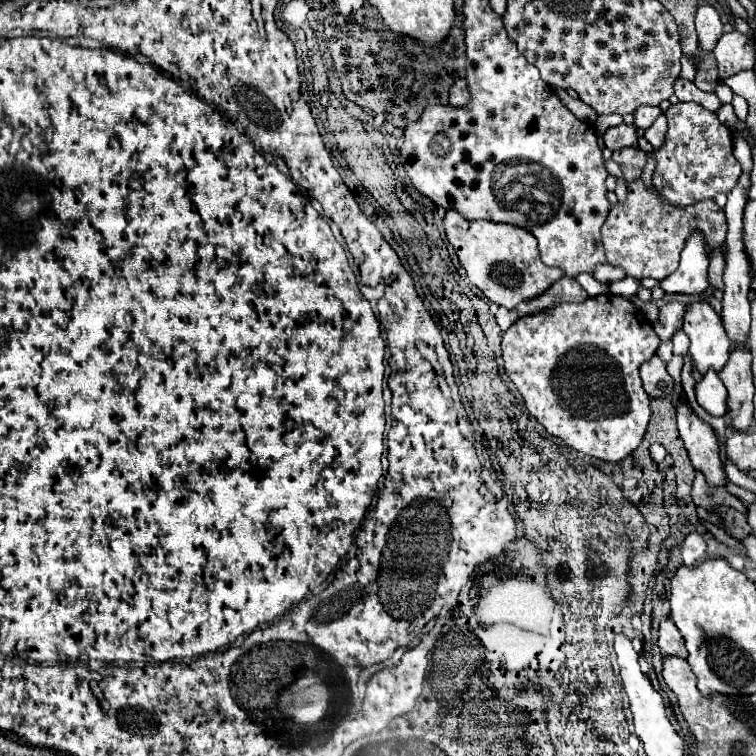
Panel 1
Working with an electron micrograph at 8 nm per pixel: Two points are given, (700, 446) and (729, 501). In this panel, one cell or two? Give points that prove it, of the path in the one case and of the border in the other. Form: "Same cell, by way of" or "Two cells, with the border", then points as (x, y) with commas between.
Two cells, with the border (696, 472), (703, 473), (703, 476), (705, 476), (705, 480), (707, 481), (707, 484), (709, 486), (715, 488), (725, 487)

